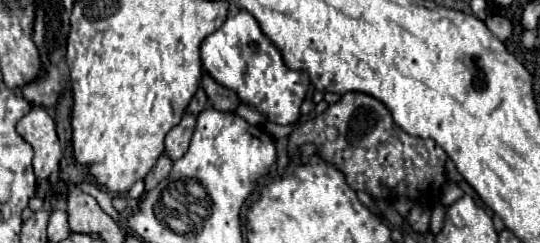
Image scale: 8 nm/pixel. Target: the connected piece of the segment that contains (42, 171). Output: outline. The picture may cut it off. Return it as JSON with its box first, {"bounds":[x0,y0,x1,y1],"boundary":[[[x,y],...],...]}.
{"bounds":[17,107,61,179],"boundary":[[[33,107],[19,123],[17,133],[33,145],[33,167],[37,179],[47,179],[61,161],[61,145],[55,133],[55,121],[43,107]]]}

